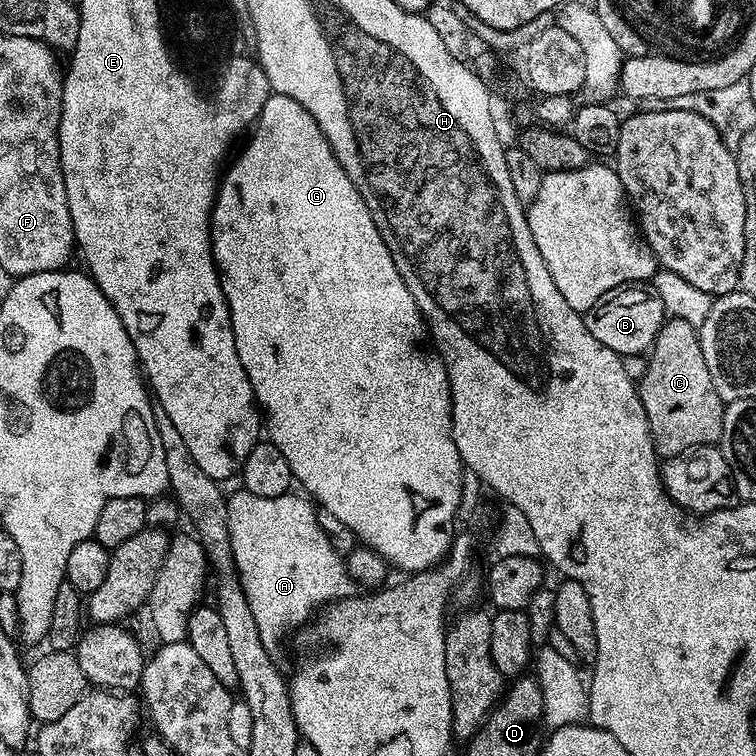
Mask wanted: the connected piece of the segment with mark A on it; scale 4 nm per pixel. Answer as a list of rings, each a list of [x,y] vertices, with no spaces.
[[[237,490],[233,496],[227,497],[228,529],[236,575],[246,594],[246,602],[250,602],[254,622],[258,622],[258,634],[262,634],[262,642],[269,650],[276,650],[291,628],[306,623],[312,615],[313,619],[318,610],[331,604],[333,600],[344,600],[354,592],[352,579],[344,565],[345,557],[339,556],[334,546],[330,546],[330,538],[326,538],[316,517],[317,509],[313,501],[303,495],[296,495],[258,498],[258,494]]]

